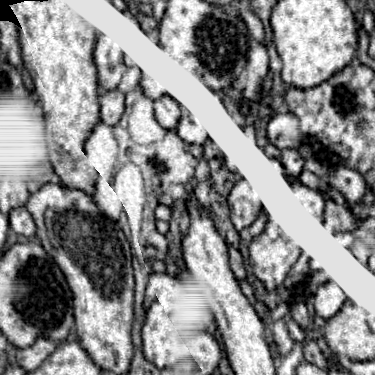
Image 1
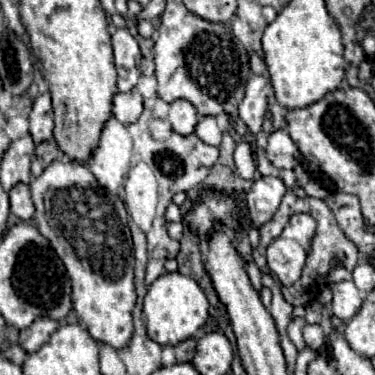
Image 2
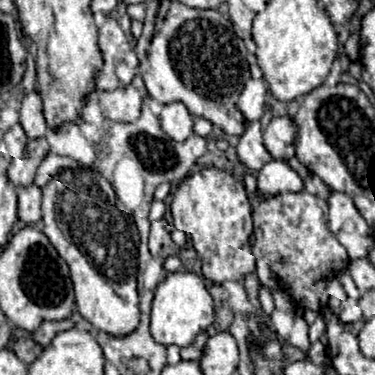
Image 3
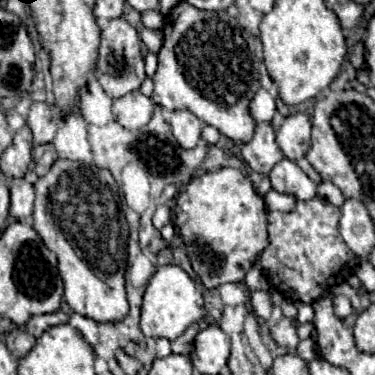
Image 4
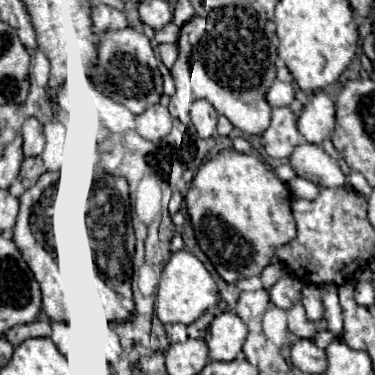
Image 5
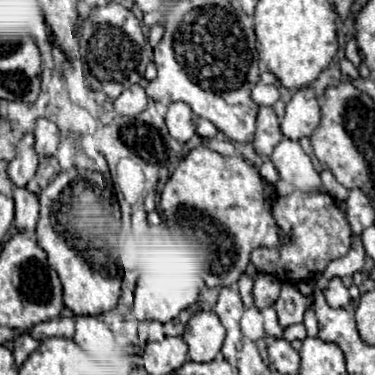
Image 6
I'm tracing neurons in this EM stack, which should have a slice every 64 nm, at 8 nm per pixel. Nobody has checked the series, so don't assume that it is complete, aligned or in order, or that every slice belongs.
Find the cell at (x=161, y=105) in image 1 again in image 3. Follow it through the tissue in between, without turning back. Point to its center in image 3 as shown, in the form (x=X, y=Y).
(x=177, y=122)

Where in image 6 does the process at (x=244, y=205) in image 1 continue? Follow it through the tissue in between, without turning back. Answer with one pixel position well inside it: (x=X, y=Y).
(x=294, y=166)

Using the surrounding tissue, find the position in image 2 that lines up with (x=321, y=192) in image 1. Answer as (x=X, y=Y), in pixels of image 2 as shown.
(x=317, y=213)

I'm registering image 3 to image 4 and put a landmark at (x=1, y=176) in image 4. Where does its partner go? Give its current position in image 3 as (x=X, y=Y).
(x=9, y=180)

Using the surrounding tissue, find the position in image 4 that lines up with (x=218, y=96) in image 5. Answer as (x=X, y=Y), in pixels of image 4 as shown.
(x=202, y=108)

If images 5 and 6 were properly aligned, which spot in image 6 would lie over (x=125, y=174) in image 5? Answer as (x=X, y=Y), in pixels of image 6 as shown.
(x=103, y=152)

